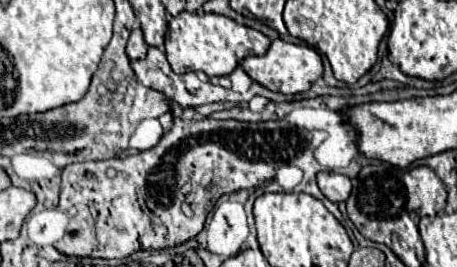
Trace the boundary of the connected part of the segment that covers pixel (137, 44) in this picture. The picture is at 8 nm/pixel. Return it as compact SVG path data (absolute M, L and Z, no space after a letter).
M134 29L126 45L126 55L130 57L130 61L136 61L136 59L142 59L142 55L146 55L146 49L148 49L148 43L144 41L142 31Z

